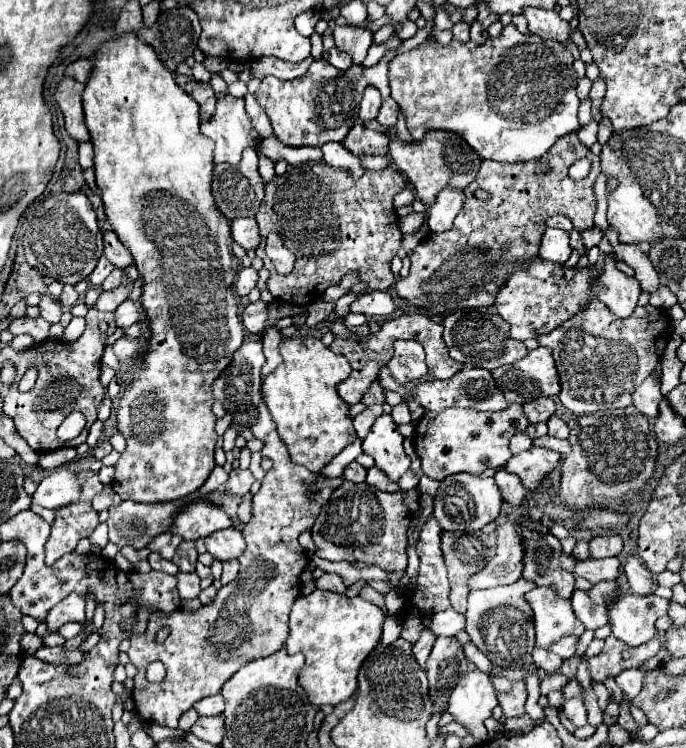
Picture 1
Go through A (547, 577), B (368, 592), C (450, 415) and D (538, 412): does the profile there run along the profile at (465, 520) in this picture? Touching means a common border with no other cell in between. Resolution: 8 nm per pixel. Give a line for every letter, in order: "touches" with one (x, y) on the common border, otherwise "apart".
A: apart
B: apart
C: touches (457, 473)
D: apart

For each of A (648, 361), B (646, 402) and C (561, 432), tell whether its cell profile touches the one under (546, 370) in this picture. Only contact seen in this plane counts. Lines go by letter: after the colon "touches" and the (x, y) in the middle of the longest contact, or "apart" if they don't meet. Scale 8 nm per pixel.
A: touches (555, 367)
B: apart
C: apart

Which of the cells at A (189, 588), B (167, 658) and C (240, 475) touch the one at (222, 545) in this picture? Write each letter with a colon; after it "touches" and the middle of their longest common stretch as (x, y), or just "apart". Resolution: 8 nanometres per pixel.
A: apart
B: touches (246, 544)
C: apart

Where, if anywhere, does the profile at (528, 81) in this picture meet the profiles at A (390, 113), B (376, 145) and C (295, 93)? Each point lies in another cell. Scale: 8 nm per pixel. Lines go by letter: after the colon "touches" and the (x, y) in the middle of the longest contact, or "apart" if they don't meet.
A: touches (395, 102)
B: apart
C: touches (395, 55)

